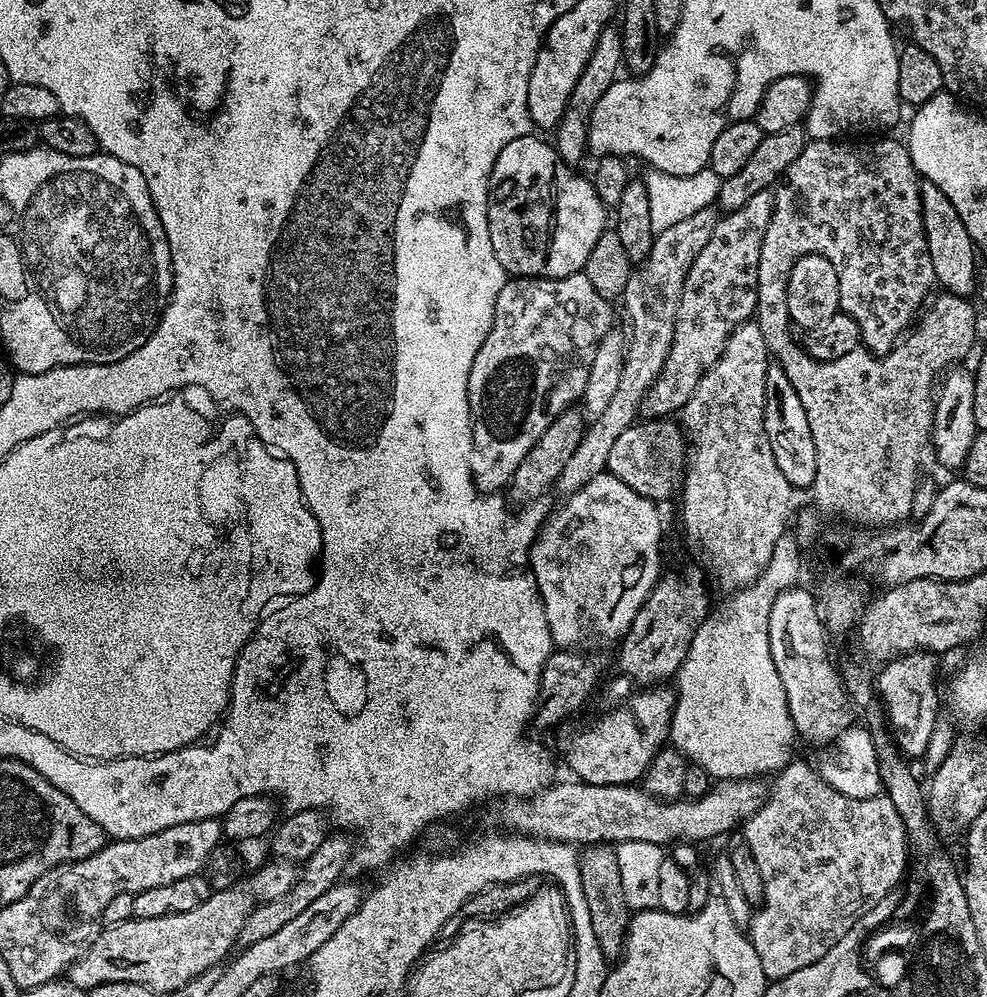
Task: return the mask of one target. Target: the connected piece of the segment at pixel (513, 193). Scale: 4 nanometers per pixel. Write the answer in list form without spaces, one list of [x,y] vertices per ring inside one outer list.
[[[535,134],[514,138],[510,146],[492,161],[492,175],[486,180],[488,202],[488,233],[494,246],[494,256],[512,278],[543,278],[560,280],[563,276],[575,276],[581,271],[594,250],[594,242],[606,230],[610,216],[605,204],[598,198],[591,179],[579,176],[575,167],[563,163],[556,155],[555,147]]]

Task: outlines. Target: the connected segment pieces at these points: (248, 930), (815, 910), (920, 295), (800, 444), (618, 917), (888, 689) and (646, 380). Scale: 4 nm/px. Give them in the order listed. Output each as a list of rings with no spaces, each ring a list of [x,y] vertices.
[[[333,831],[324,839],[322,846],[318,846],[316,853],[310,859],[304,861],[299,869],[294,886],[290,886],[290,890],[286,894],[282,894],[282,898],[274,898],[274,902],[266,902],[265,904],[257,903],[242,926],[238,939],[239,947],[246,949],[252,943],[259,942],[262,938],[267,938],[270,934],[277,933],[286,922],[293,921],[312,902],[317,901],[322,894],[325,894],[326,890],[330,890],[331,887],[336,885],[341,877],[344,876],[342,874],[344,867],[348,864],[348,860],[350,864],[354,856],[354,847],[352,848],[351,839],[353,840],[353,837],[343,831]]]
[[[785,763],[779,769],[776,778],[776,785],[774,783],[771,785],[768,799],[764,801],[764,805],[749,820],[745,820],[742,825],[744,842],[750,846],[750,854],[754,854],[754,862],[758,862],[758,874],[762,874],[762,882],[764,883],[763,901],[751,913],[746,935],[752,941],[754,950],[758,952],[758,959],[762,962],[762,970],[765,971],[769,981],[786,978],[786,974],[794,974],[794,970],[802,970],[802,966],[810,966],[810,962],[818,962],[818,958],[826,955],[830,946],[837,944],[852,927],[861,923],[865,919],[863,916],[867,917],[871,913],[872,907],[878,902],[882,902],[882,898],[886,898],[886,894],[897,891],[898,885],[896,883],[903,878],[904,867],[908,864],[908,856],[910,857],[902,818],[898,814],[898,810],[894,810],[894,802],[890,802],[887,796],[881,794],[865,800],[850,798],[846,794],[831,788],[822,779],[819,771],[813,765],[811,768],[808,764]]]
[[[832,140],[805,143],[802,154],[790,162],[775,185],[770,226],[766,226],[758,258],[758,302],[754,322],[762,330],[769,350],[775,346],[776,339],[782,338],[792,268],[803,256],[815,252],[834,266],[839,311],[858,322],[863,347],[877,354],[896,347],[933,295],[932,288],[937,287],[934,262],[930,262],[930,250],[926,246],[920,186],[917,170],[901,141],[900,144],[896,140],[884,140],[881,144],[835,144]]]
[[[779,364],[768,365],[764,387],[764,429],[770,438],[770,450],[774,450],[774,462],[793,489],[811,489],[818,474],[818,454],[814,454],[814,434],[810,434],[810,422],[806,422],[806,410],[798,398],[798,390],[790,386],[790,378],[780,369]]]
[[[592,842],[587,845],[584,853],[579,853],[580,885],[586,898],[586,910],[590,914],[590,926],[596,935],[605,961],[612,962],[621,955],[624,938],[628,934],[630,905],[624,895],[620,858],[615,847],[608,842]]]
[[[913,650],[905,652],[903,656],[896,657],[895,660],[889,660],[883,665],[880,677],[875,677],[874,688],[882,701],[885,717],[890,723],[890,731],[896,745],[900,751],[909,758],[920,756],[928,748],[932,736],[936,732],[936,722],[938,713],[936,707],[939,706],[940,700],[936,697],[936,660],[937,657],[927,650]]]
[[[712,206],[702,208],[697,213],[691,214],[690,217],[676,222],[668,229],[657,231],[652,241],[650,254],[644,259],[643,264],[633,267],[622,297],[622,305],[624,304],[629,318],[632,319],[632,336],[630,332],[630,343],[627,345],[624,354],[622,378],[618,378],[618,391],[614,394],[614,398],[610,398],[610,402],[606,405],[606,410],[602,410],[602,414],[598,414],[598,418],[587,425],[582,442],[578,442],[578,447],[574,449],[574,454],[566,461],[562,474],[558,474],[554,488],[555,491],[561,492],[561,497],[567,498],[571,496],[583,484],[590,482],[590,478],[601,475],[607,469],[610,450],[613,448],[614,442],[618,442],[618,437],[637,423],[638,413],[640,412],[640,400],[646,394],[649,386],[658,378],[658,374],[666,362],[666,354],[670,354],[670,346],[674,338],[676,307],[680,305],[680,295],[684,289],[686,274],[690,270],[694,258],[698,256],[702,246],[706,246],[706,242],[710,240],[710,234],[714,234],[716,229],[718,212],[716,213],[715,211],[717,212],[717,209]]]

